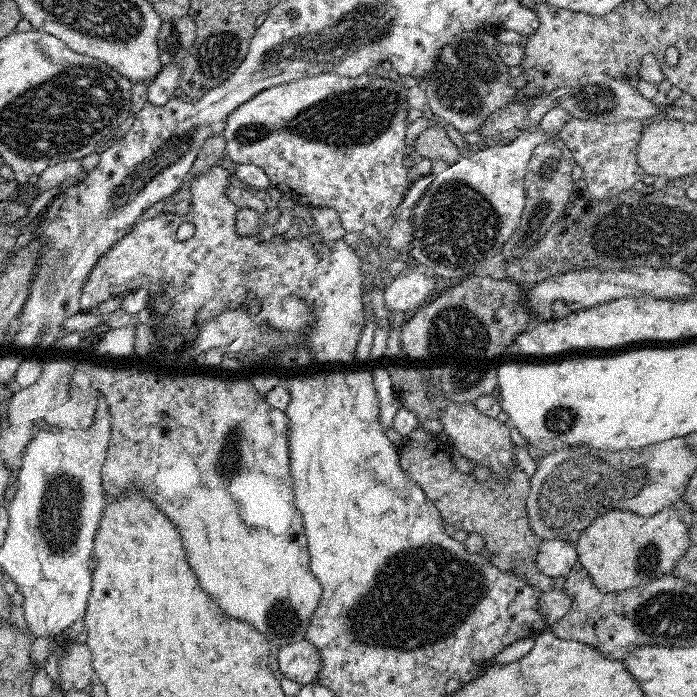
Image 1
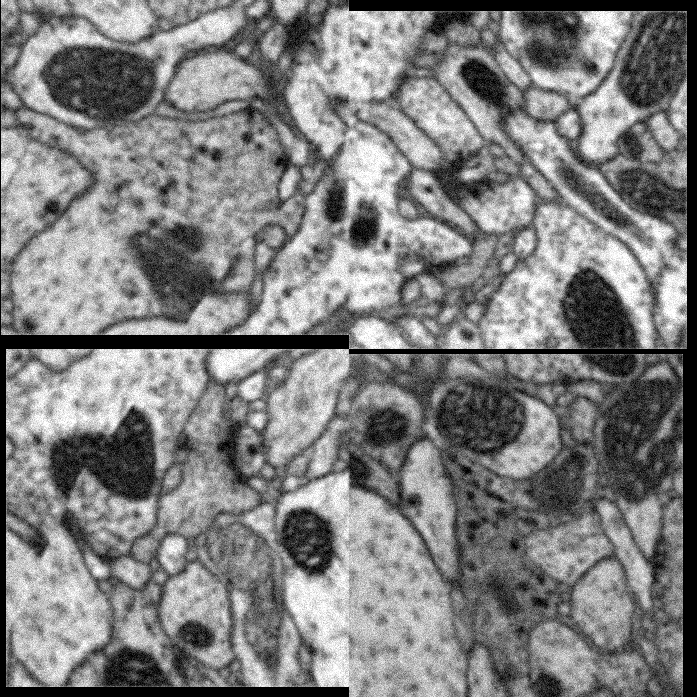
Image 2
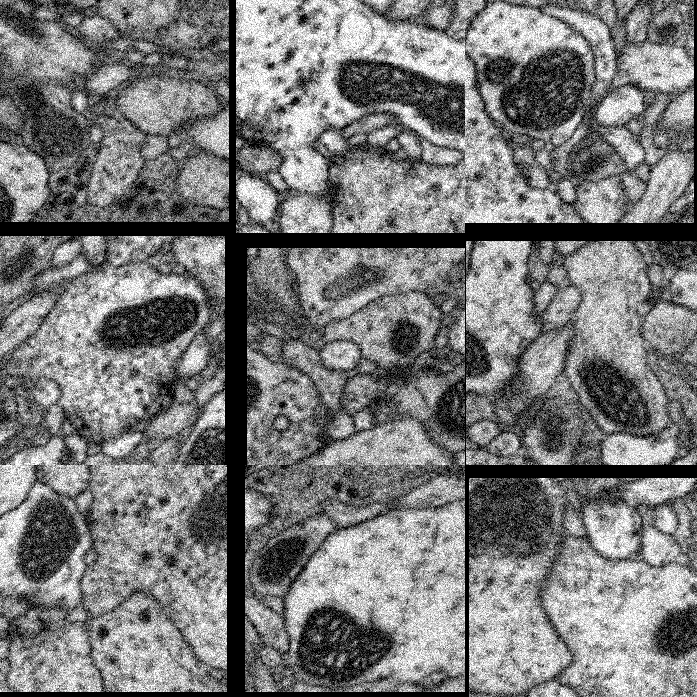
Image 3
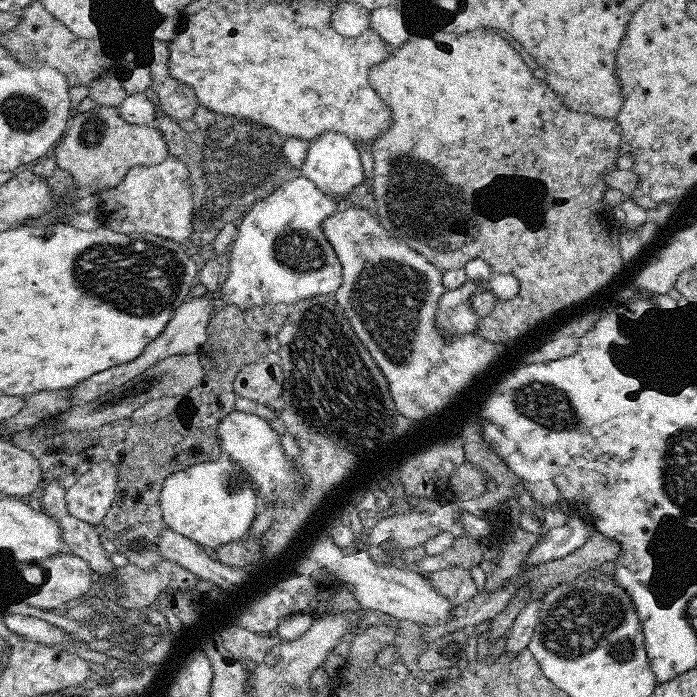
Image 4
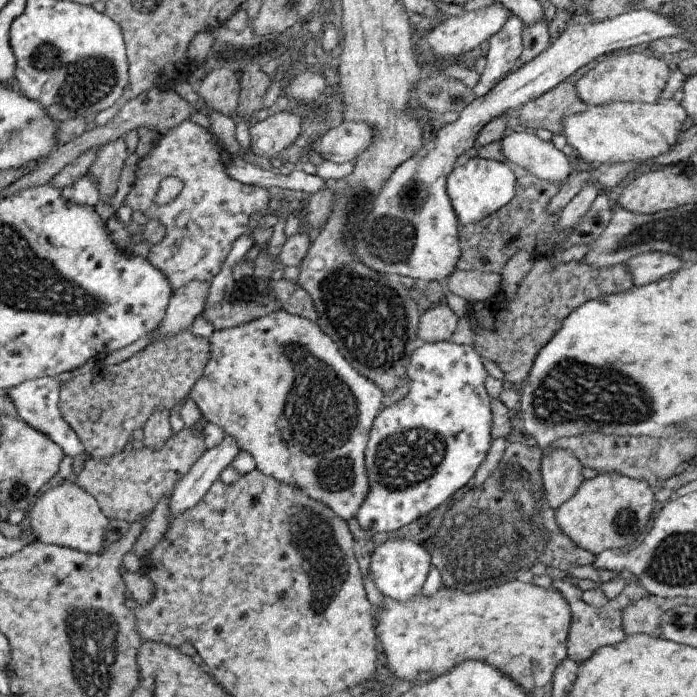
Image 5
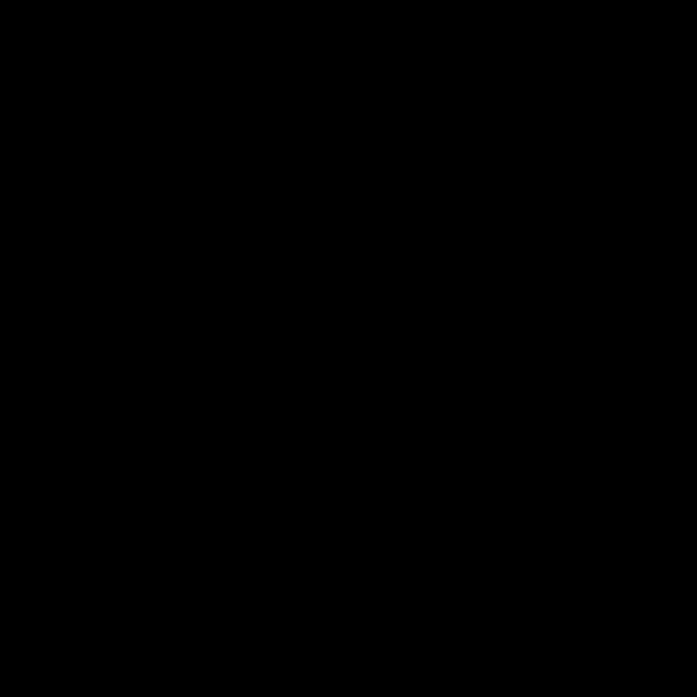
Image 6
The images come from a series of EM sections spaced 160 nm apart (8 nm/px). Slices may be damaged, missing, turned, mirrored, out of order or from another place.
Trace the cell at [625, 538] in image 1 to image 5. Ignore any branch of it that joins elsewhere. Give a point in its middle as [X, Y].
[607, 513]

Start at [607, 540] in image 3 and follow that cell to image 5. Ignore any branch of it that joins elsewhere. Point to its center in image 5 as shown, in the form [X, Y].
[398, 569]

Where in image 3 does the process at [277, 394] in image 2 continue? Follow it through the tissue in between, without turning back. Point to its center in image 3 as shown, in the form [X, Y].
[606, 362]

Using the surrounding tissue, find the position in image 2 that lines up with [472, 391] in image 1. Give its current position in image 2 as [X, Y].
[310, 441]

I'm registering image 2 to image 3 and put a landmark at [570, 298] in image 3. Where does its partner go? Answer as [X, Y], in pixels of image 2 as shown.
[404, 323]

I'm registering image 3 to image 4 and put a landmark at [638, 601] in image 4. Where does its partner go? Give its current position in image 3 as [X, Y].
[489, 110]

